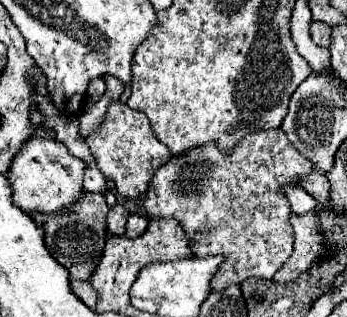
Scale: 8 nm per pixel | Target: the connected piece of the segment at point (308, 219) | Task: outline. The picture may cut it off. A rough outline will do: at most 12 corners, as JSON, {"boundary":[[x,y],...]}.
{"boundary":[[315,211],[291,215],[291,257],[273,281],[297,279],[325,253]]}

